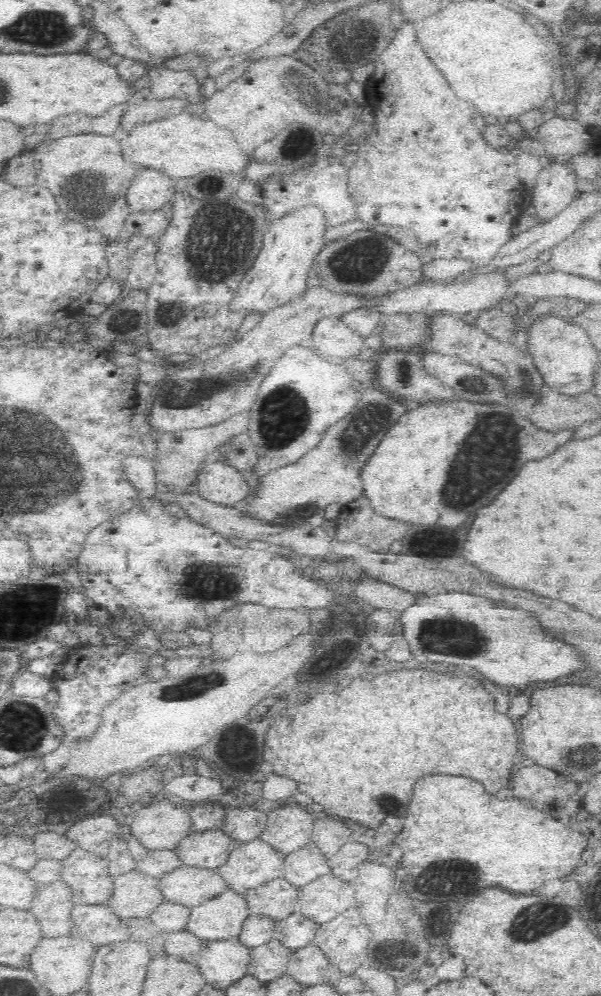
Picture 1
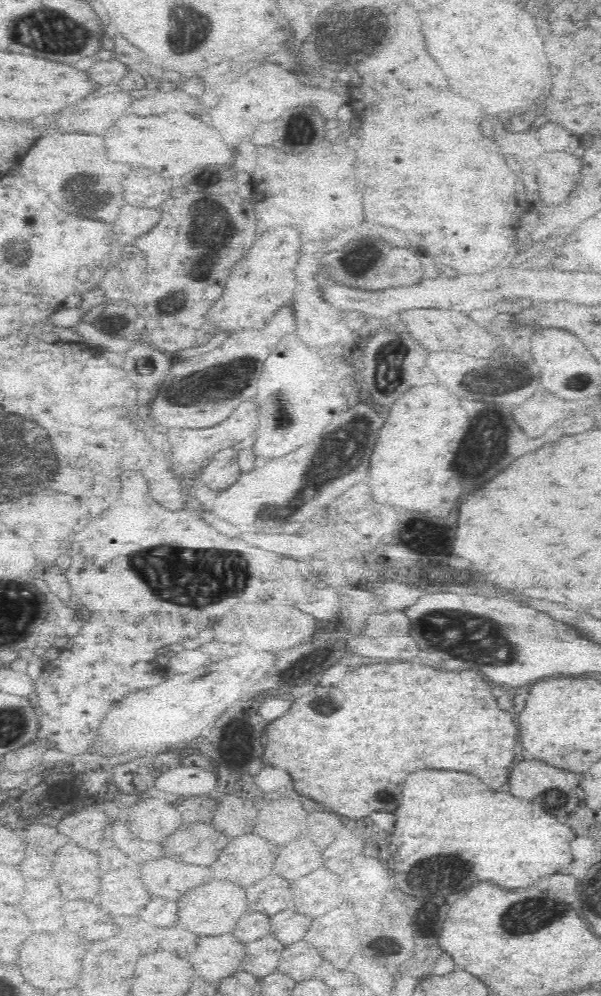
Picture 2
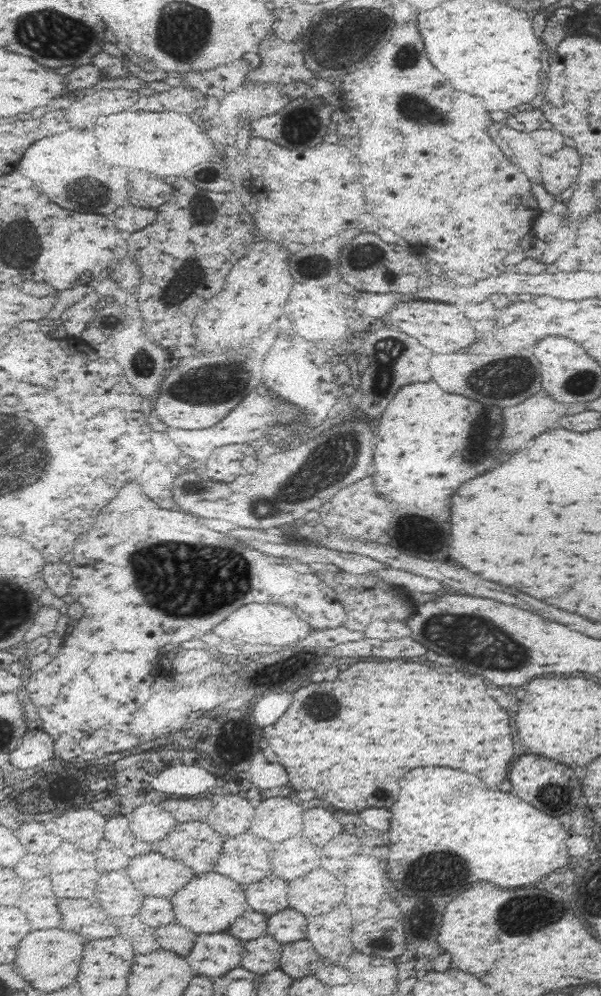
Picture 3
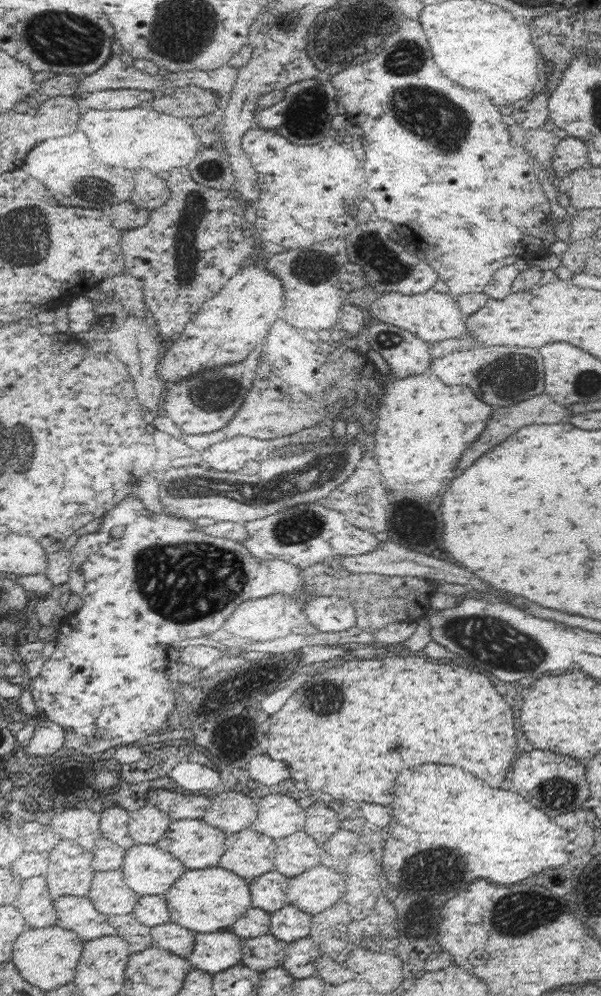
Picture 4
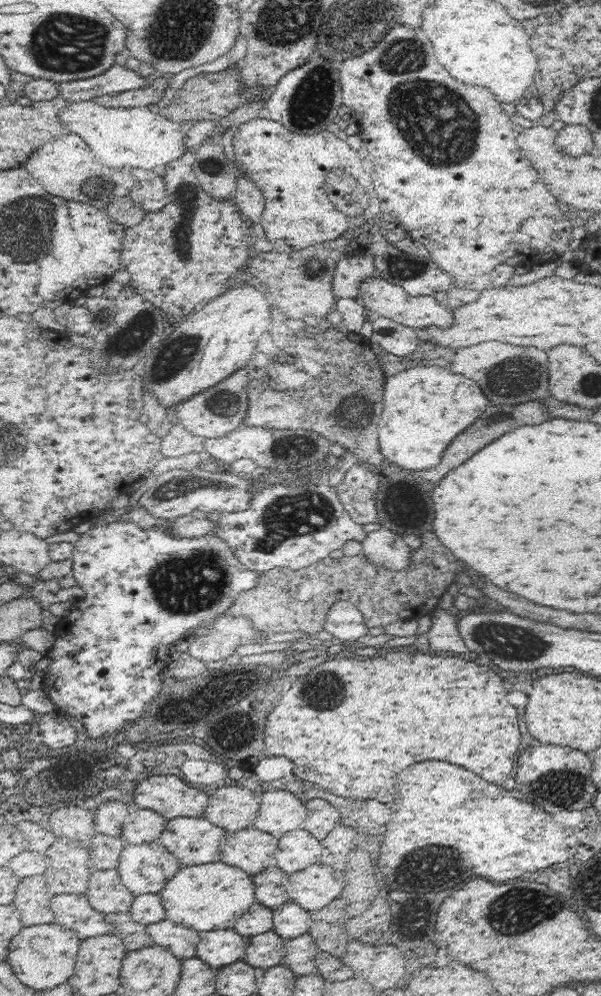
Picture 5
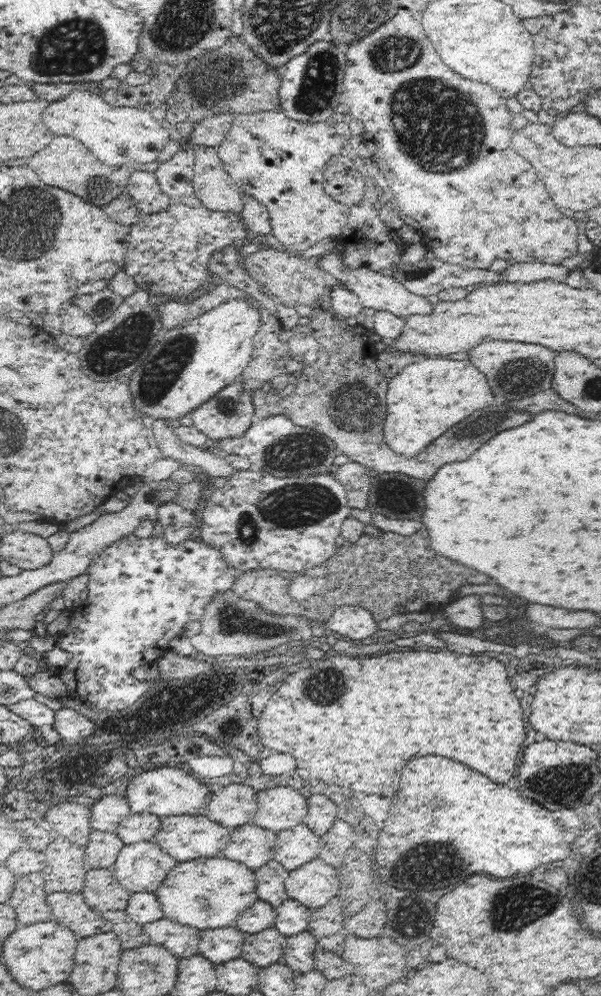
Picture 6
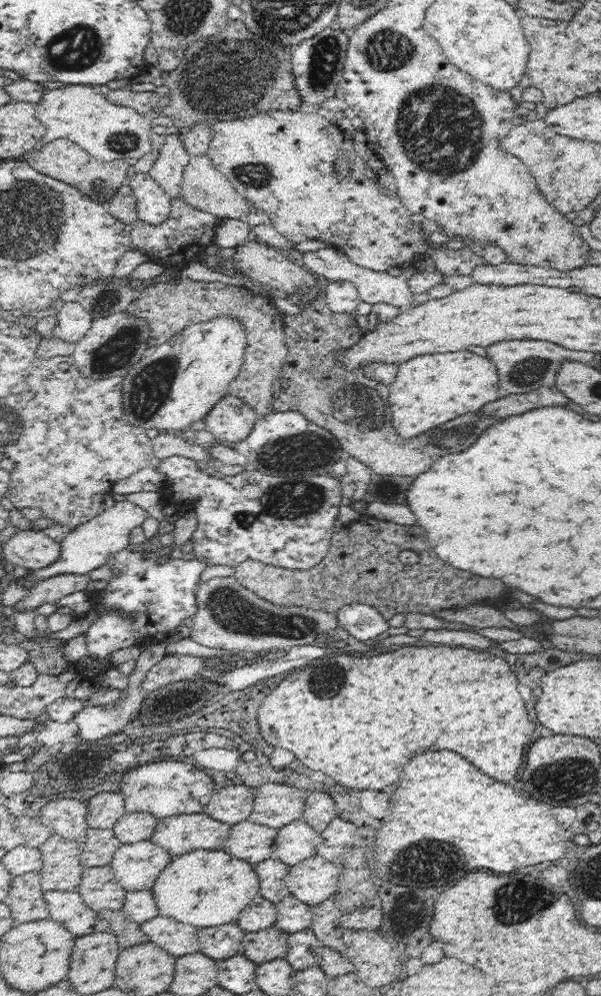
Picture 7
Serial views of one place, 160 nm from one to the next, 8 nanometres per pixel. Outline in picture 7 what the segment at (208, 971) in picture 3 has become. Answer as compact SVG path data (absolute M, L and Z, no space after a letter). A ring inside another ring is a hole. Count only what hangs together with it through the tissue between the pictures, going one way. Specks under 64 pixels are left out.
M223 924L215 927L198 930L200 951L199 953L214 959L226 960L243 952L242 943L245 930L238 924Z

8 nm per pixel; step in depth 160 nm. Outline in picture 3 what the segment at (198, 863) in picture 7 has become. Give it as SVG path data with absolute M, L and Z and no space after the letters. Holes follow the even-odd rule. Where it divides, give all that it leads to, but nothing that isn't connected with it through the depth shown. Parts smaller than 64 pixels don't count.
M208 872L204 876L198 876L178 896L174 896L172 904L174 904L174 912L176 912L178 922L196 934L226 932L248 906L242 886L232 882L230 878L216 874L216 872Z

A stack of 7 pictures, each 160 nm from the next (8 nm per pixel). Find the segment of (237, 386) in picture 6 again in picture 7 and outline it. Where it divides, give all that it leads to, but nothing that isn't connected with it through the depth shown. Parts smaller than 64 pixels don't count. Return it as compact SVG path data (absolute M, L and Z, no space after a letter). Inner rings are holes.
M227 393L206 413L202 418L206 430L215 436L215 442L226 440L227 442L240 442L252 432L254 424L258 418L257 412L246 404L241 398Z

